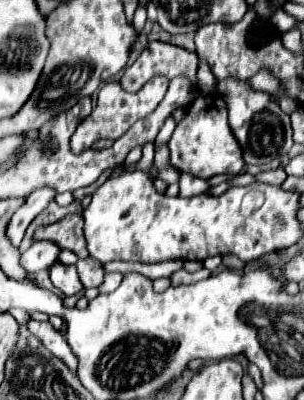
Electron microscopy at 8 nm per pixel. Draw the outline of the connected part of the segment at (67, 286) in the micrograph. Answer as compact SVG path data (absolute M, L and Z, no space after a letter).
M56 262L50 270L50 280L64 296L74 296L82 290L82 282L78 278L76 266L62 266Z

